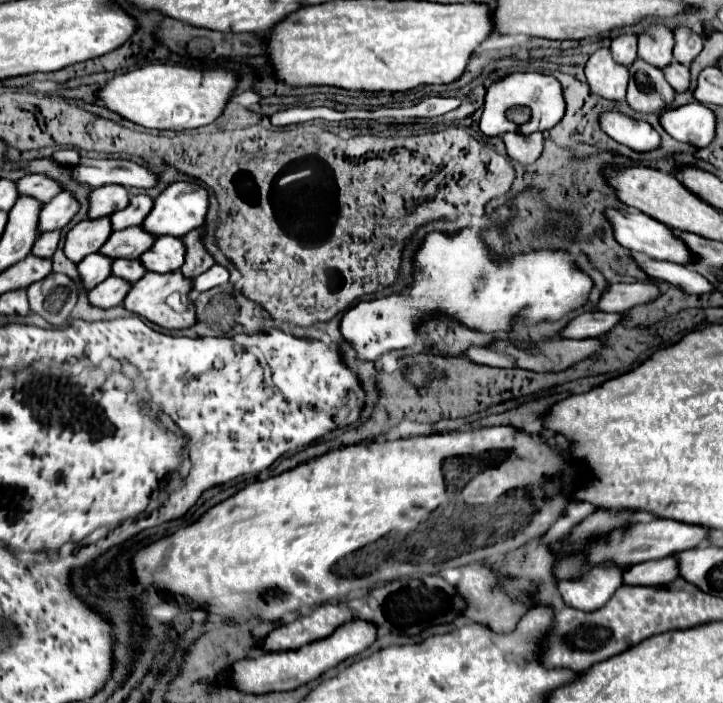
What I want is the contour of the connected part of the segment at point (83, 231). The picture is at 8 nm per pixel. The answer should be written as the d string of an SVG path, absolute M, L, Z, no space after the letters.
M107 216L99 220L81 220L67 232L63 252L71 262L79 264L87 254L99 252L99 248L107 242L109 234L111 222Z

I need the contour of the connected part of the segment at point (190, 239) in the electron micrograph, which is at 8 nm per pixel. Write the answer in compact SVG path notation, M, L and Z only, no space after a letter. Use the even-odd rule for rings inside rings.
M201 228L191 230L189 234L185 234L183 246L185 246L185 264L181 266L181 272L185 278L195 280L199 274L207 272L213 266L213 258L205 252L203 242L201 242Z

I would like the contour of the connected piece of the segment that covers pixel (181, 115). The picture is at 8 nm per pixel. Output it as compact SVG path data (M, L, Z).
M147 64L111 78L97 90L97 100L107 110L143 128L163 130L161 126L177 126L177 130L189 130L211 124L221 116L237 80L237 74L225 68L201 70L179 64Z

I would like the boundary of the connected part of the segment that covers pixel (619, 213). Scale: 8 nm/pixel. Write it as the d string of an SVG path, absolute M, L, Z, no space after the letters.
M623 208L623 210L605 210L605 218L611 222L613 226L613 234L615 240L627 248L627 250L635 250L641 252L649 258L655 260L667 260L667 262L677 262L677 264L691 264L695 260L695 256L687 250L687 246L675 238L675 230L667 228L665 224L657 222L655 218L635 210L635 208Z

